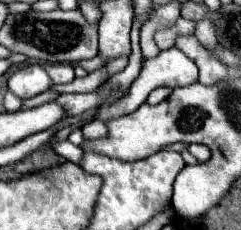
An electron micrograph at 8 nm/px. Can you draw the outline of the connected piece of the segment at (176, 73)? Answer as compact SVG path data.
M168 48L164 52L160 52L156 58L148 58L144 60L142 64L142 70L140 70L140 76L132 82L130 86L130 94L126 98L122 98L120 102L108 106L108 108L100 108L96 118L98 120L108 120L108 118L114 118L114 116L120 116L120 114L126 114L126 112L134 112L140 104L146 102L148 94L158 88L158 86L166 86L166 88L180 88L180 86L190 86L198 82L198 70L196 70L196 64L178 48Z

